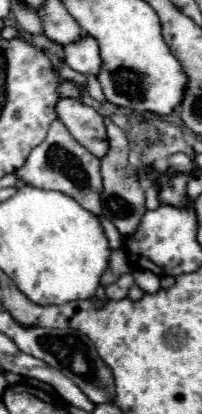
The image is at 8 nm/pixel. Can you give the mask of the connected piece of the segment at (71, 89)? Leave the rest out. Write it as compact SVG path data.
M60 82L58 96L76 96L76 100L82 98L82 88L74 82Z

